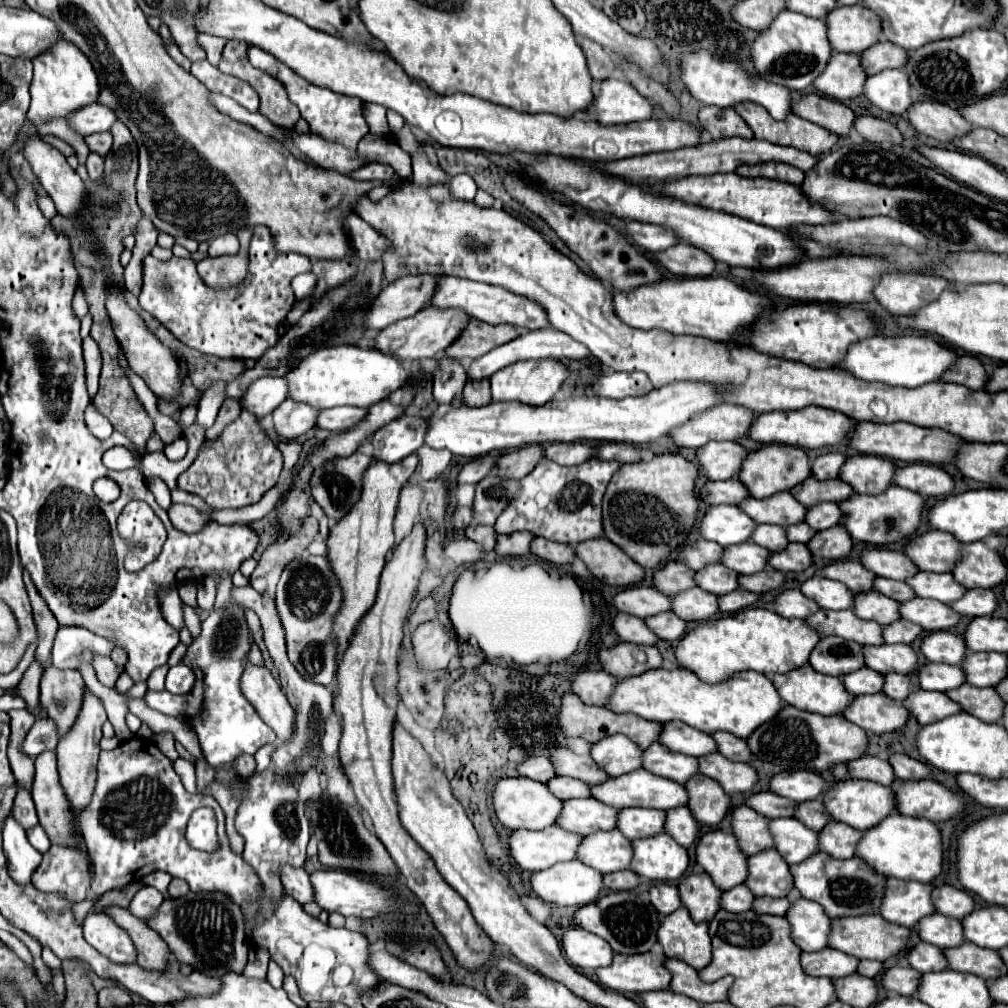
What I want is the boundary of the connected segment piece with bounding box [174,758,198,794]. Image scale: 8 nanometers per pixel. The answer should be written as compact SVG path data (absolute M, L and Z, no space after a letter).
M178 758L178 760L174 762L174 770L178 772L178 776L180 776L182 784L186 786L186 790L192 792L192 794L198 794L196 776L194 776L194 766L192 766L192 762L188 762L188 760L184 760L184 758Z

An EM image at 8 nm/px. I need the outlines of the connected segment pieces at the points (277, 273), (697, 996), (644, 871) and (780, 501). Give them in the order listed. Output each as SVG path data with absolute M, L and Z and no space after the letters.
M256 228L250 242L248 276L238 288L208 288L202 278L196 276L196 264L192 260L174 256L172 260L162 262L148 254L142 262L144 284L138 302L190 348L218 358L258 360L258 356L278 340L276 328L296 300L290 288L292 278L310 272L310 268L312 264L304 256L274 256L270 232L266 232L266 228Z
M668 958L666 968L672 972L670 988L676 994L684 994L684 996L688 996L688 998L692 998L696 1002L702 1002L702 1004L728 1000L728 990L730 990L732 982L734 982L732 976L726 976L726 978L722 978L718 982L708 984L698 976L698 970L694 970L692 966L688 966L682 960Z
M662 832L646 840L634 840L632 870L648 880L676 882L688 868L688 850Z
M778 492L778 496L770 496L766 500L750 496L738 506L758 524L778 524L784 528L804 522L808 512L808 508L802 506L790 492Z

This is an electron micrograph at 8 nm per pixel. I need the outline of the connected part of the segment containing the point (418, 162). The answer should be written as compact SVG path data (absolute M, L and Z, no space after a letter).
M418 150L412 154L412 168L414 168L414 182L416 184L436 184L436 182L446 182L448 174L436 164L428 160L428 154L424 150Z

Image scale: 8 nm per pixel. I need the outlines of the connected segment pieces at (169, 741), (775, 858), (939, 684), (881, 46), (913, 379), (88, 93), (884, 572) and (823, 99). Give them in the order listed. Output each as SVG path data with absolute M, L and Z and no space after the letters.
M163 732L156 734L156 745L160 748L160 751L170 758L172 761L176 760L179 755L175 748L175 740L170 732Z
M772 848L758 852L758 856L750 856L750 878L746 884L756 896L782 898L794 888L794 878L786 860Z
M926 664L920 668L920 686L924 690L948 692L966 684L966 672L950 664Z
M888 40L874 44L874 48L862 52L862 66L866 68L866 74L878 74L886 68L902 68L908 60L908 52L904 48L898 48L890 44Z
M870 336L850 344L848 352L836 364L836 368L864 382L882 382L888 386L918 388L926 382L938 380L938 376L954 362L954 358L956 354L950 352L950 348L934 342L928 336L896 336L896 338Z
M58 40L50 50L32 58L34 78L30 84L30 102L27 119L36 126L48 118L64 118L70 112L96 102L98 98L98 78L94 74L88 58L68 40Z
M882 548L864 550L860 560L876 576L890 580L908 580L920 572L918 566L914 566L914 562L904 552L896 550L882 550Z
M818 92L794 96L790 106L800 118L806 118L838 136L846 136L854 122L854 112L848 106Z

